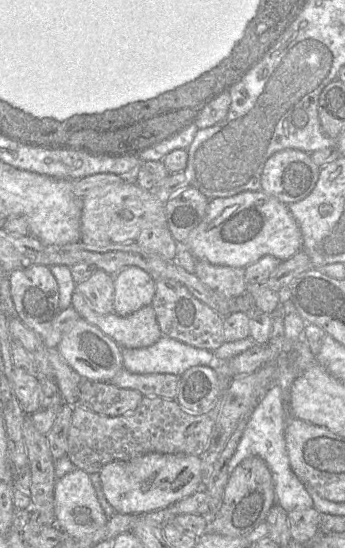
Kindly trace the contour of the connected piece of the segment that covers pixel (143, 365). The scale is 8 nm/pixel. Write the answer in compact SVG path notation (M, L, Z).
M162 335L149 347L123 348L123 367L134 374L165 373L181 376L191 367L211 365L214 352Z

